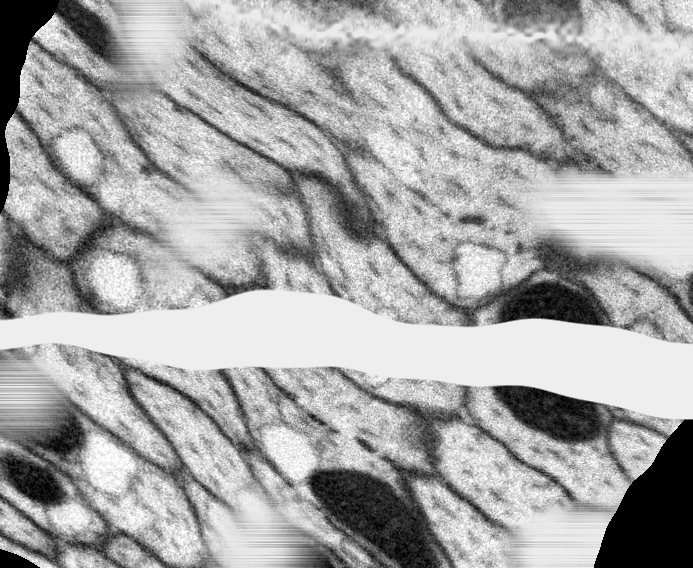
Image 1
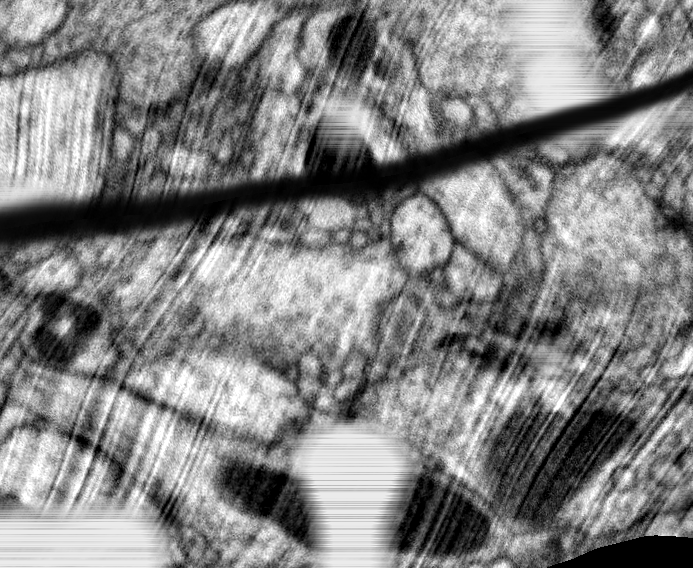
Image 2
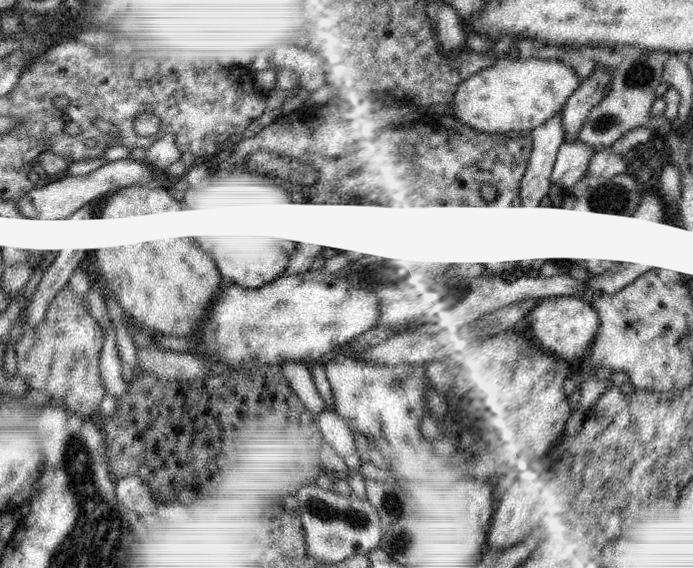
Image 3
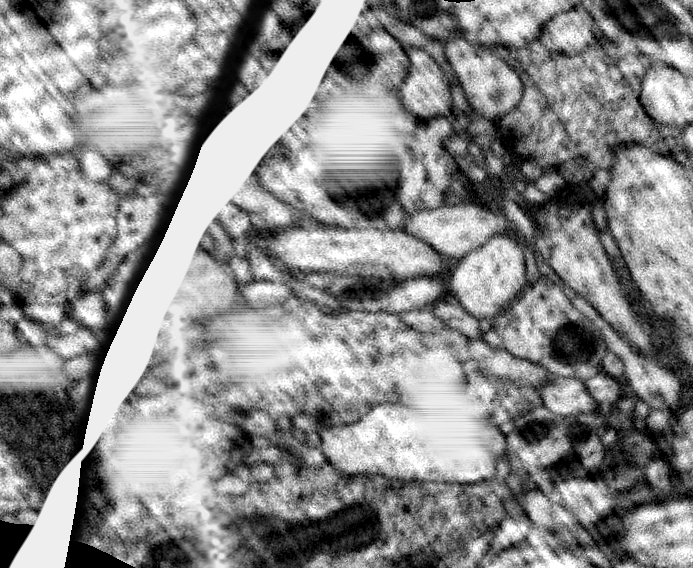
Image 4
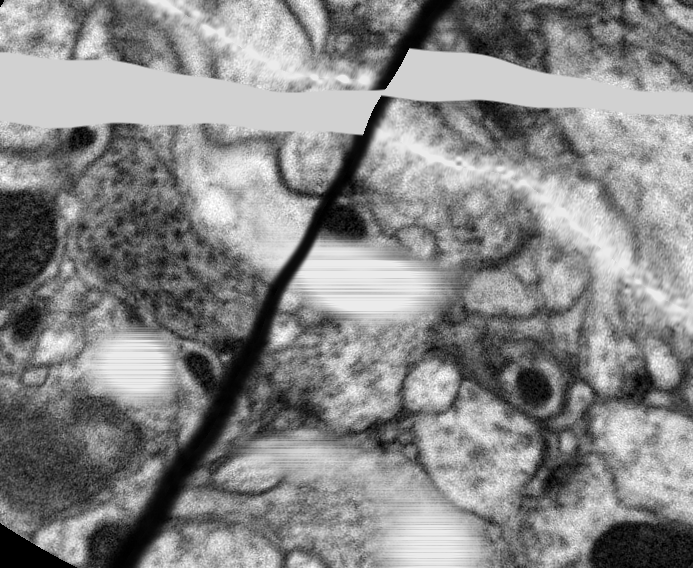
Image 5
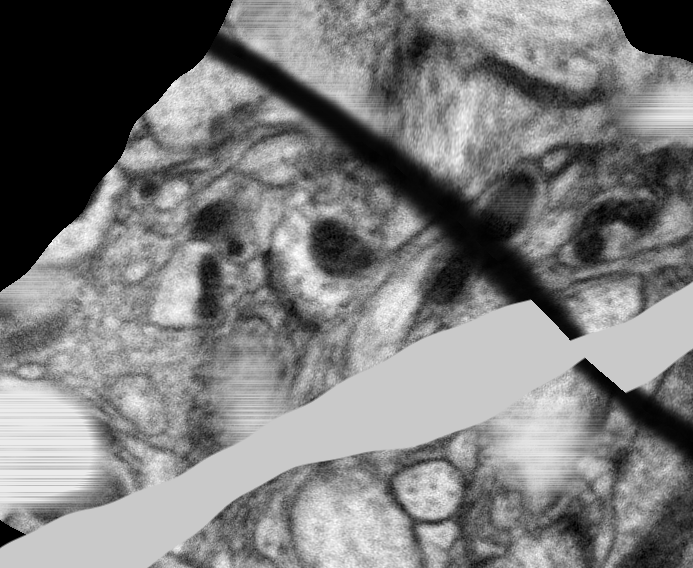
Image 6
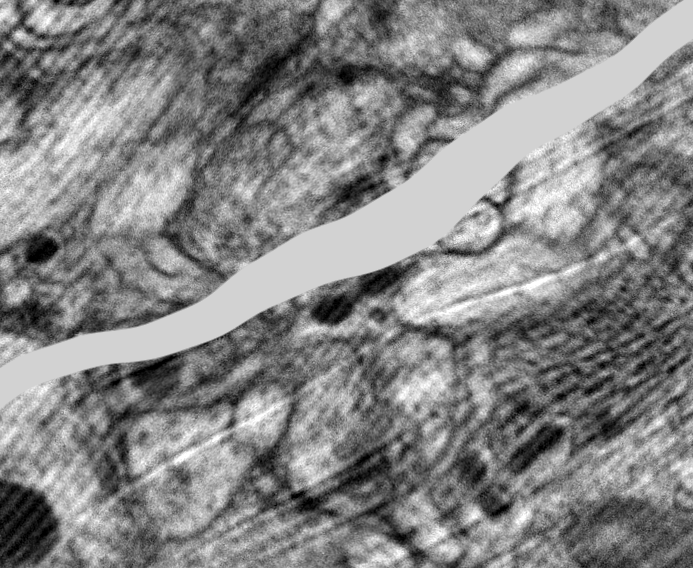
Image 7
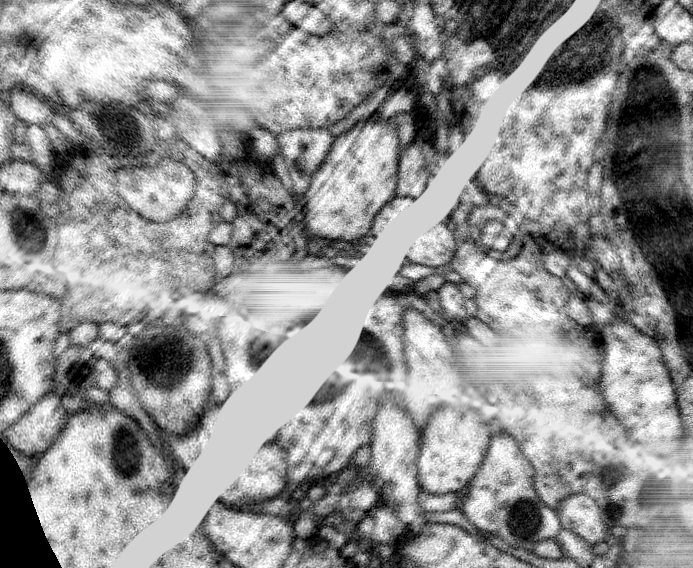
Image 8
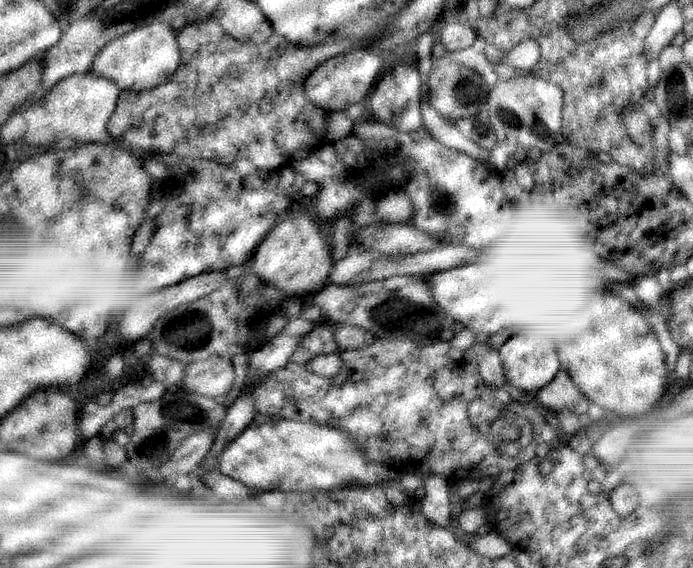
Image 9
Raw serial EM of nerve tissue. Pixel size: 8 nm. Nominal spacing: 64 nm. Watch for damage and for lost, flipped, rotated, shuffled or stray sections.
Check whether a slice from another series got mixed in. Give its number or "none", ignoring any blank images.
1

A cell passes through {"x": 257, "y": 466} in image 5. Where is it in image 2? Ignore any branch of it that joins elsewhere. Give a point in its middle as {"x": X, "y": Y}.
{"x": 228, "y": 38}

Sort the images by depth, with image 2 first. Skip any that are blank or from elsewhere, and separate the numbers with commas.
2, 8, 4, 6, 9, 3, 7, 5

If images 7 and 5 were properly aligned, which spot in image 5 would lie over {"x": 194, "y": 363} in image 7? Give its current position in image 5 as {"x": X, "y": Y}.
{"x": 511, "y": 356}

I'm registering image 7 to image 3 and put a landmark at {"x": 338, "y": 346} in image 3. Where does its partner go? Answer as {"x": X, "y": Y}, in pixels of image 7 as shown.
{"x": 427, "y": 326}

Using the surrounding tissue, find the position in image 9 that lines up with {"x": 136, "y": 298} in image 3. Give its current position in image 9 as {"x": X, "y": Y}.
{"x": 644, "y": 340}

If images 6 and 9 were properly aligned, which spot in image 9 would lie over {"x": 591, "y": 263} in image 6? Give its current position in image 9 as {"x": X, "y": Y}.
{"x": 220, "y": 430}

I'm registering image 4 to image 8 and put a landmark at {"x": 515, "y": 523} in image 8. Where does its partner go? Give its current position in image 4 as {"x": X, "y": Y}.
{"x": 575, "y": 337}

